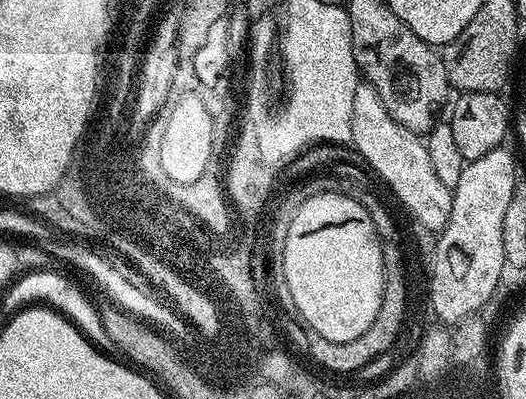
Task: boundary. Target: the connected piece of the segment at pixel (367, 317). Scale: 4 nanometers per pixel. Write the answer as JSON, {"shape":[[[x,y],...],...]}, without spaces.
{"shape":[[[319,193],[299,206],[287,231],[283,274],[294,299],[296,315],[301,320],[305,319],[312,331],[323,334],[323,338],[331,342],[351,342],[351,338],[359,338],[359,334],[375,322],[375,314],[379,314],[379,306],[383,302],[385,258],[372,218],[370,209],[361,205],[355,197],[341,193]]]}

